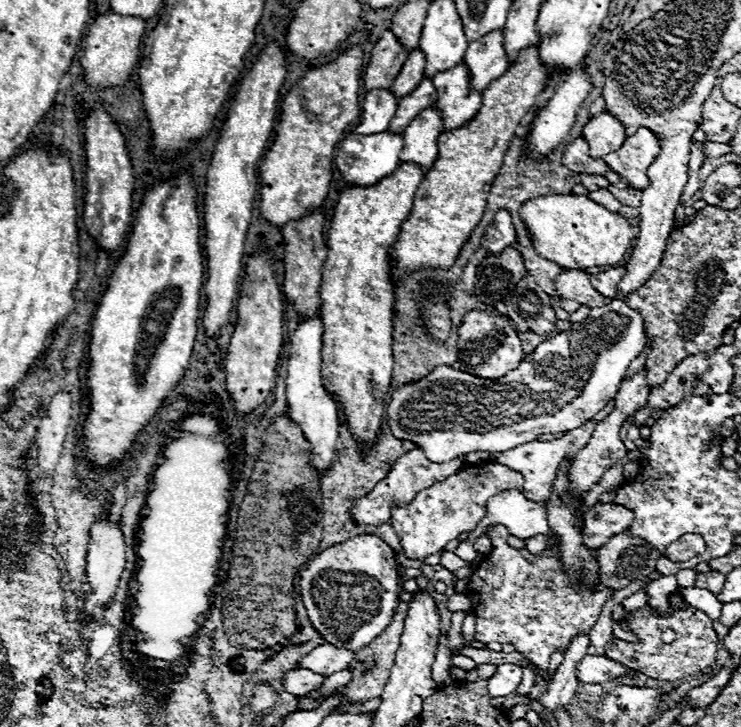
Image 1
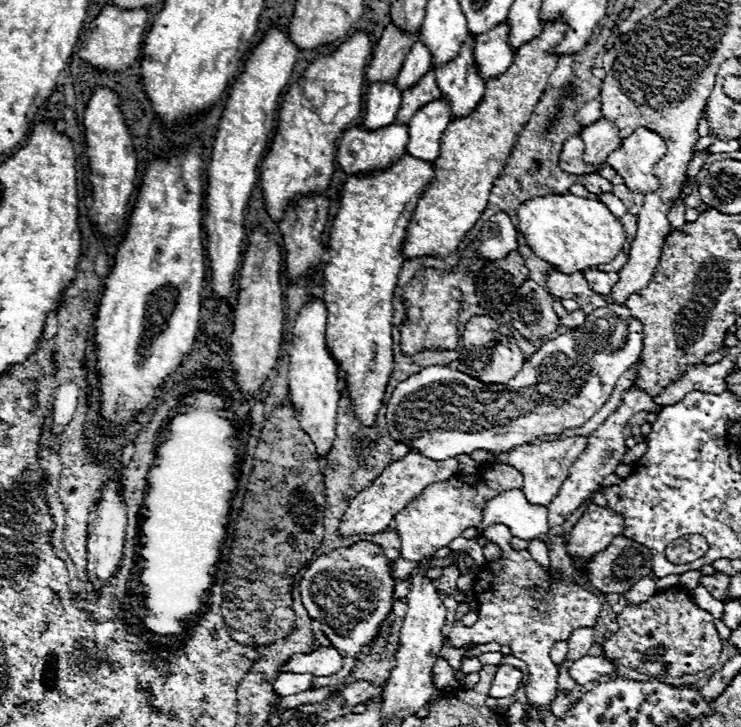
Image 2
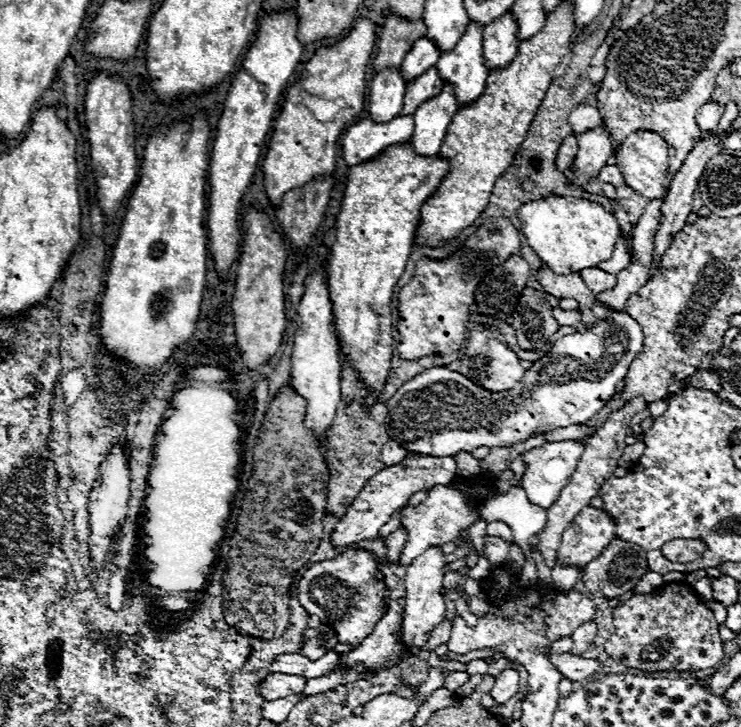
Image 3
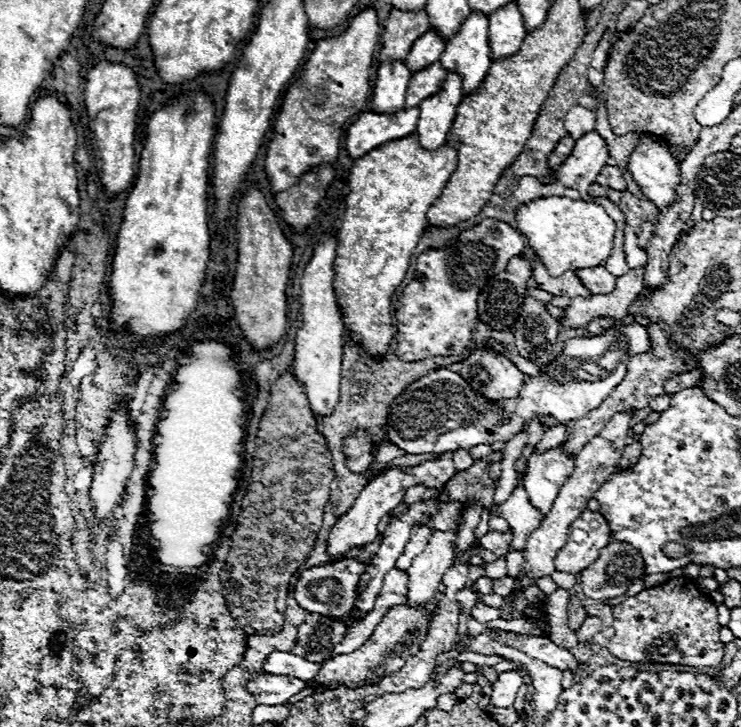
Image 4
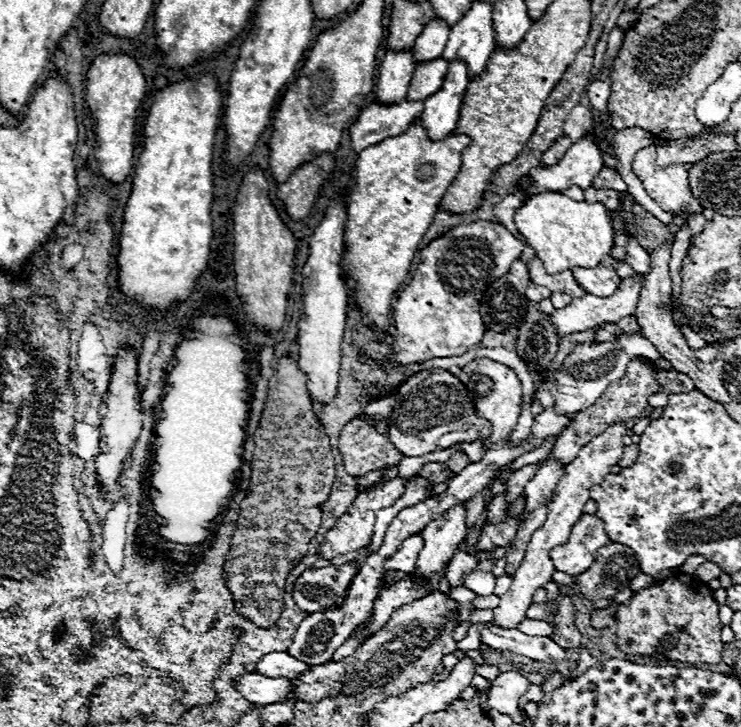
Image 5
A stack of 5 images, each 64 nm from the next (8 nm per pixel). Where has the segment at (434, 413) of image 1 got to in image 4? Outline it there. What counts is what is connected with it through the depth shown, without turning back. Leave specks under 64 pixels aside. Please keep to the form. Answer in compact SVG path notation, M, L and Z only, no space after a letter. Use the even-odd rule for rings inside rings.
M632 322L630 326L626 324L616 324L608 328L602 336L584 336L584 338L568 338L564 342L564 350L560 356L556 356L550 364L540 366L538 376L530 376L524 380L520 386L520 396L512 400L498 400L498 402L488 402L478 392L456 372L450 372L446 368L436 368L428 372L426 376L414 380L408 384L390 404L388 410L388 440L394 442L398 448L406 450L408 454L446 454L446 452L456 452L458 448L470 450L476 444L494 444L494 442L508 442L512 436L520 434L534 418L538 418L542 424L550 416L558 424L568 424L572 420L578 420L580 416L586 416L594 408L602 404L606 396L610 396L612 388L624 380L626 374L626 364L632 356L648 352L650 342L646 328L638 322Z

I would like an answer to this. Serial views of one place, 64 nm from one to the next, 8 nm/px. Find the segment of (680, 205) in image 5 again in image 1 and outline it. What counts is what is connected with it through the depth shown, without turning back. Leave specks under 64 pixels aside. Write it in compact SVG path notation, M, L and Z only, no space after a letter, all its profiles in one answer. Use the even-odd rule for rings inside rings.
M638 128L638 132L628 136L618 150L606 154L604 162L616 174L626 178L632 188L642 190L648 186L646 170L656 160L658 152L660 152L660 142L656 134L652 134L652 130L648 128Z

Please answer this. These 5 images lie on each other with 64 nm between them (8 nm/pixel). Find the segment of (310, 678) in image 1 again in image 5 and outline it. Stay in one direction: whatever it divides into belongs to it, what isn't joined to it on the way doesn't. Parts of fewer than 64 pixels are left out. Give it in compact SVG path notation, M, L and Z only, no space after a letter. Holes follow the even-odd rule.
M246 674L236 680L236 688L248 698L252 704L268 706L278 704L288 698L288 692L296 688L288 678L268 678L260 674Z

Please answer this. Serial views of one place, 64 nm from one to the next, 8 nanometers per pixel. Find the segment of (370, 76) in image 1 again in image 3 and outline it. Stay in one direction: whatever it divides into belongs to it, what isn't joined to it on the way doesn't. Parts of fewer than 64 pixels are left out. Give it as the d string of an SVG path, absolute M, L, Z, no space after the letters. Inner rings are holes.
M388 16L382 28L380 40L378 40L378 50L372 62L372 72L378 74L384 68L400 68L412 44L420 40L424 34L426 34L426 26L422 20L406 22L398 16Z

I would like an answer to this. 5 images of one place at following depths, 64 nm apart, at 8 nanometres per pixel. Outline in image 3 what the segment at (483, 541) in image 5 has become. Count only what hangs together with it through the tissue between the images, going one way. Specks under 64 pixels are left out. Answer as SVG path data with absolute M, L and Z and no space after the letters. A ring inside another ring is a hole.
M494 536L484 538L484 556L488 558L490 564L504 562L506 556L508 556L508 550L510 550L510 544L504 542L504 540L494 538Z

